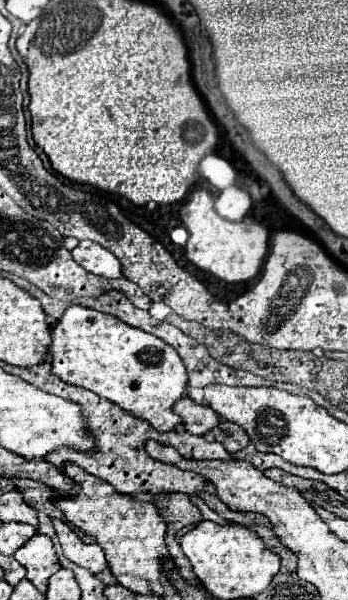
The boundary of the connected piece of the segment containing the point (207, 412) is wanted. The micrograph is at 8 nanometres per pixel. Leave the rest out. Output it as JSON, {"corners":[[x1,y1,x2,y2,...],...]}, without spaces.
{"corners":[[184,397,174,405,174,411,182,417,184,427,194,435,206,435,220,423,220,415,216,415,206,405,194,403,190,397]]}

